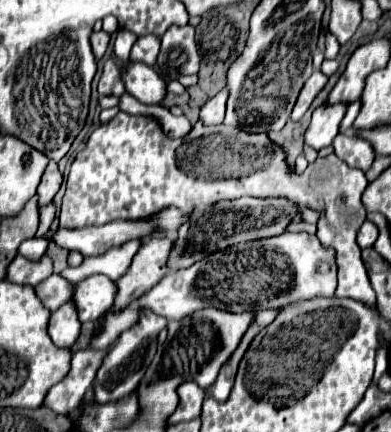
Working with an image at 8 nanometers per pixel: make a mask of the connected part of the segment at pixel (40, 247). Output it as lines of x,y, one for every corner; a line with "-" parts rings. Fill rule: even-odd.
31,237
25,243
21,243
19,253
31,261
39,261
45,253
45,237

